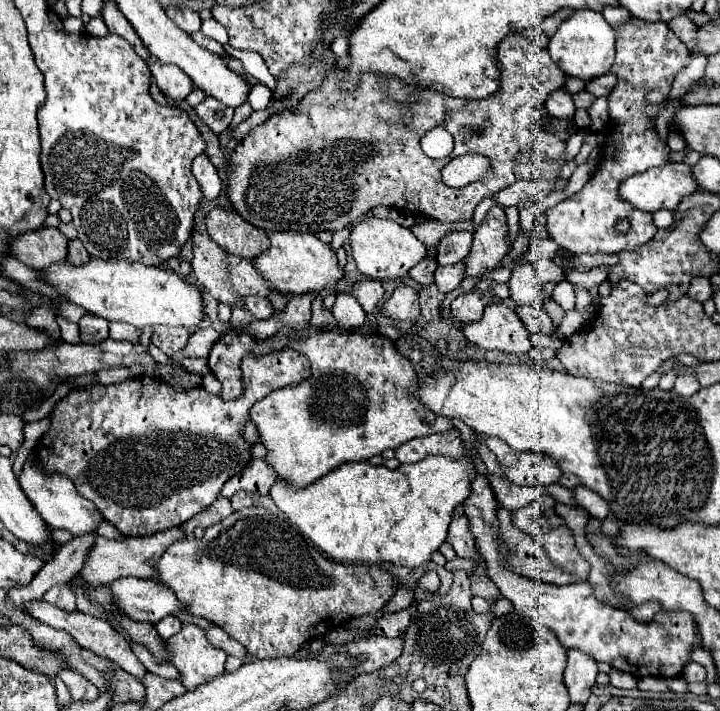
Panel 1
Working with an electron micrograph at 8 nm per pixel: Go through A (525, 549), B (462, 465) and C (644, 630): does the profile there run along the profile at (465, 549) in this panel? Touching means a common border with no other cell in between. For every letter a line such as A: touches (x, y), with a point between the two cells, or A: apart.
A: apart
B: touches (448, 527)
C: touches (472, 535)

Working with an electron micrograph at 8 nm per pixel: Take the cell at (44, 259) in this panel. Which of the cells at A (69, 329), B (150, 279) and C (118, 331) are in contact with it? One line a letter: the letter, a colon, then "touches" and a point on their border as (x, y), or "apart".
A: apart
B: touches (52, 265)
C: apart

